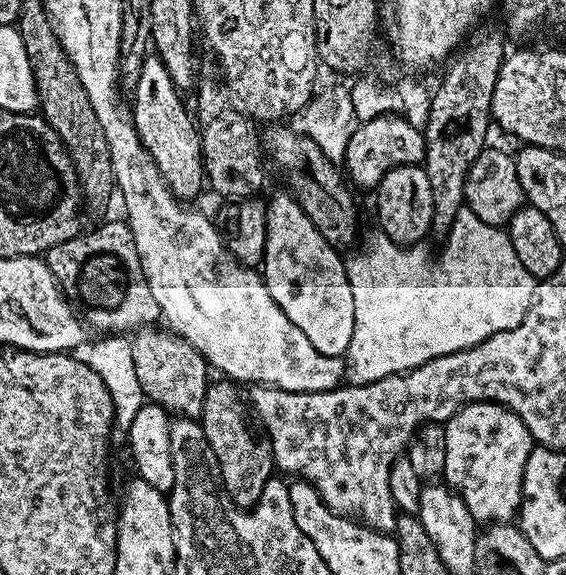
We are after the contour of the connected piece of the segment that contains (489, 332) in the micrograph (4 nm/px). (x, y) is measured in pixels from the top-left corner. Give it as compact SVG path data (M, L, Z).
M464 208L457 212L442 246L439 259L431 262L426 245L399 246L375 232L360 254L346 259L356 313L352 343L345 355L352 383L376 382L390 374L403 374L439 356L479 346L486 338L523 322L535 296L537 279L517 260L506 229L485 224L472 210Z

